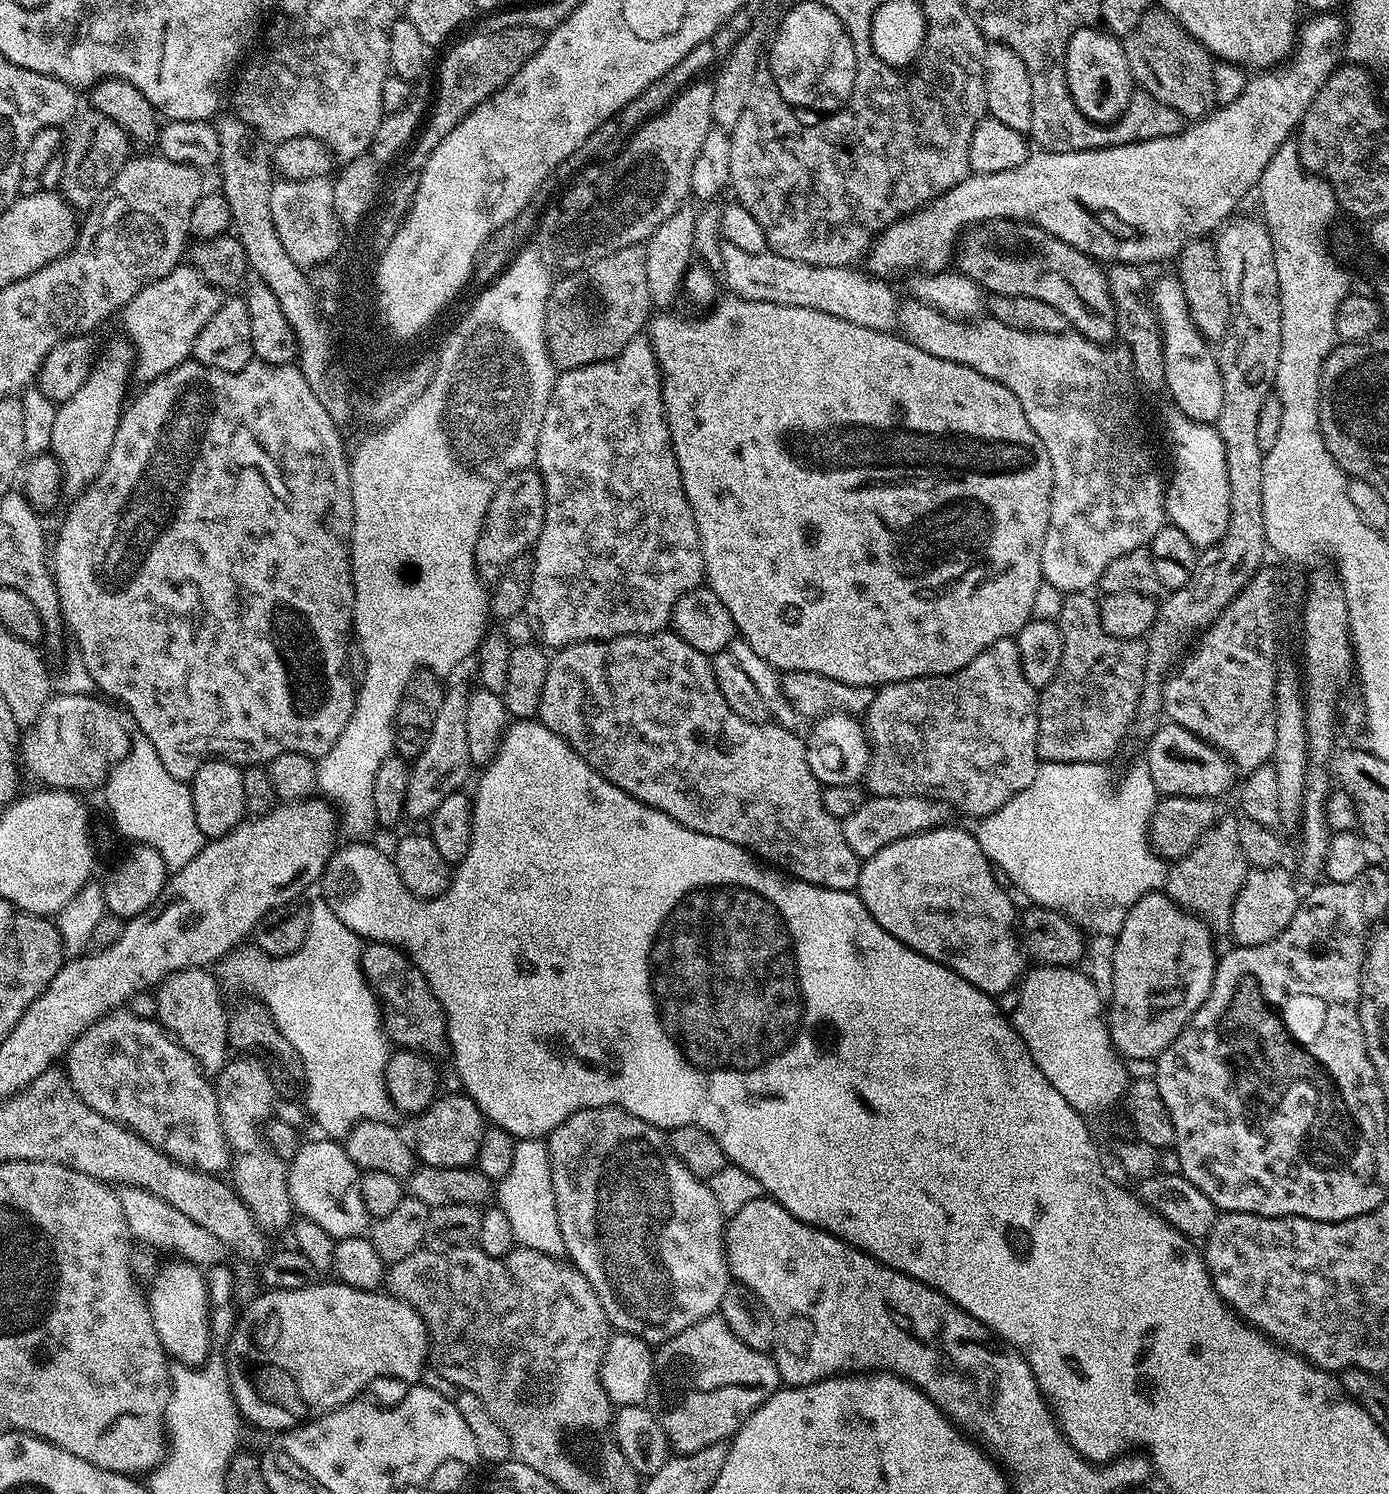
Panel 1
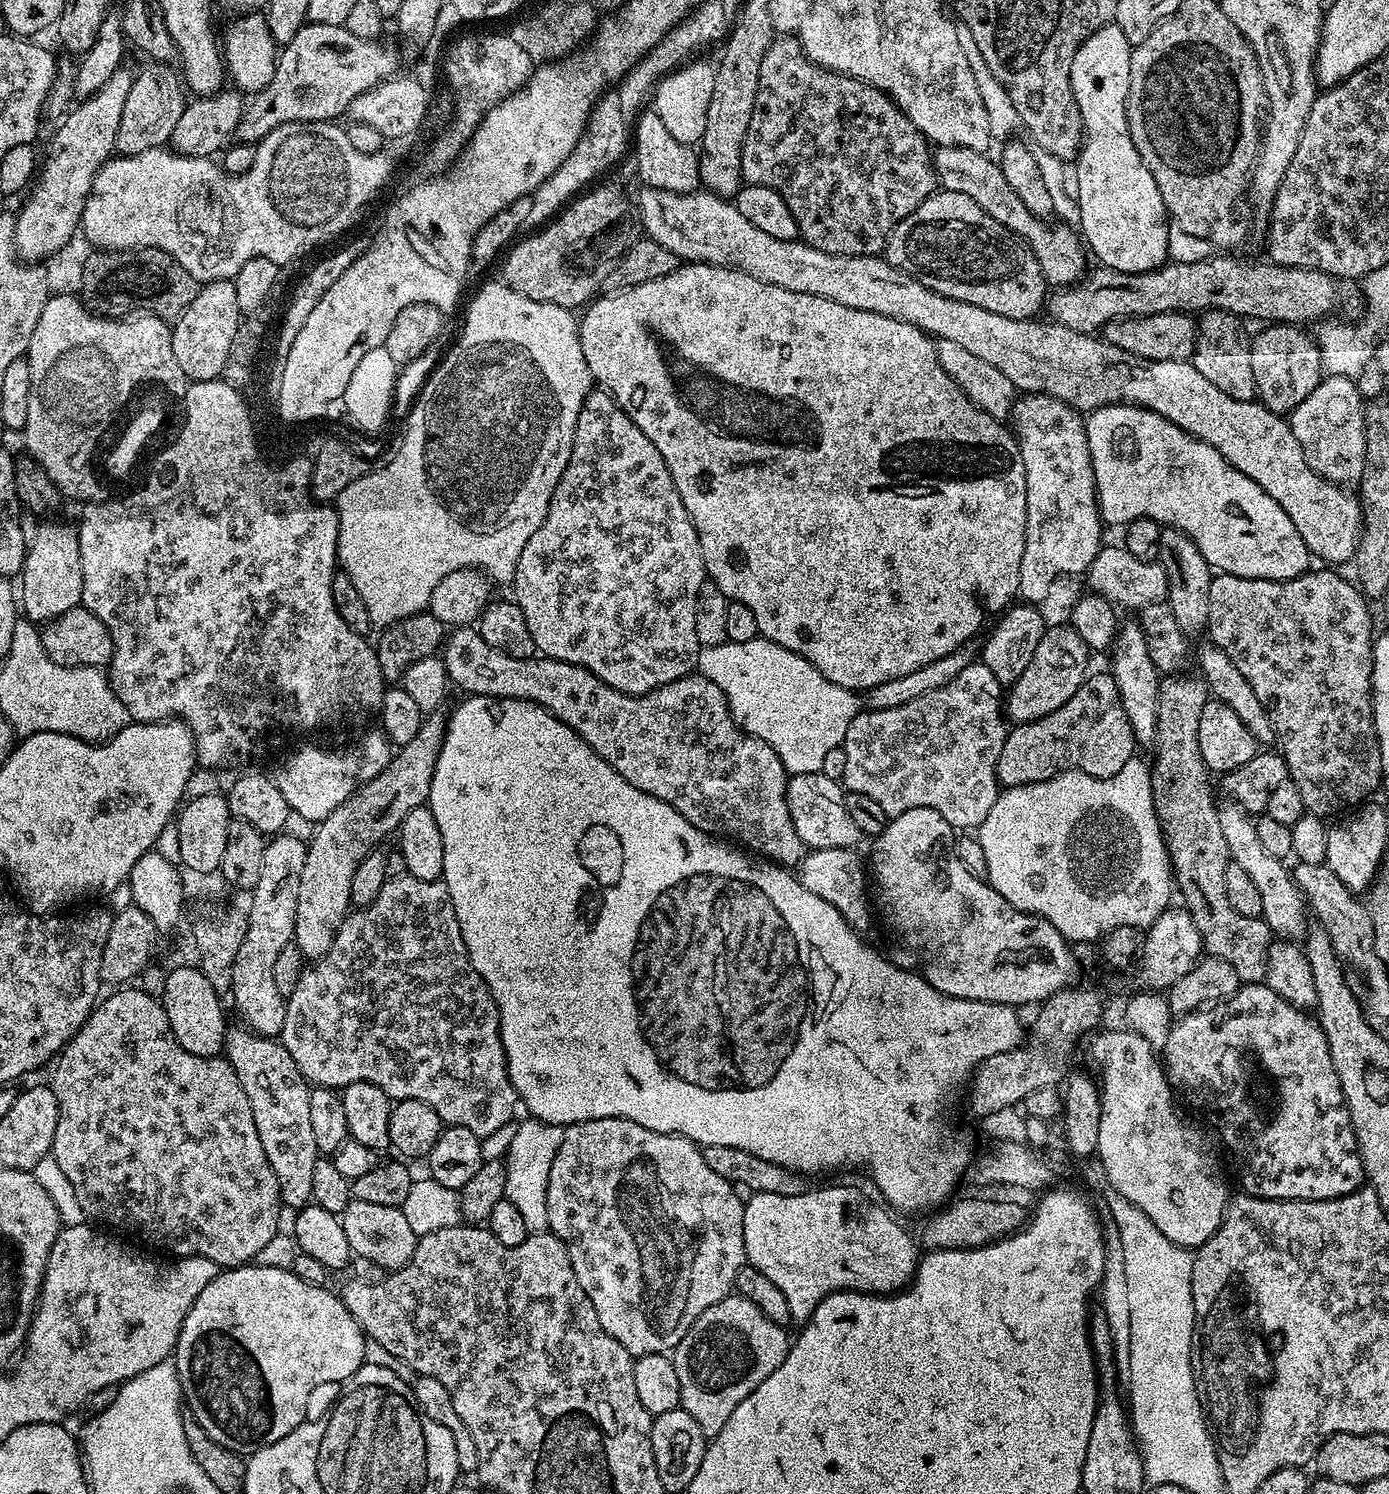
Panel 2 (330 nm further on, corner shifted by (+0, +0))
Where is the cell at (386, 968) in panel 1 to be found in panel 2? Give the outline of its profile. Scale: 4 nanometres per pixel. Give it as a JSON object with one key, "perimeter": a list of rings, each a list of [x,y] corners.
{"perimeter":[[[407,874],[393,875],[384,883],[382,890],[378,890],[378,898],[374,898],[374,902],[370,902],[365,908],[349,911],[334,938],[334,946],[330,946],[330,950],[321,960],[303,969],[294,992],[287,996],[286,1022],[278,1039],[285,1048],[291,1050],[298,1070],[307,1078],[309,1085],[342,1090],[354,1082],[370,1082],[381,1088],[393,1101],[426,1102],[426,1106],[430,1106],[430,1110],[434,1110],[434,1114],[438,1114],[438,1118],[445,1125],[457,1124],[481,1138],[494,1135],[508,1123],[511,1125],[512,1115],[518,1109],[518,1097],[510,1082],[508,1063],[500,1037],[500,1007],[496,1005],[486,982],[470,962],[466,942],[458,926],[458,914],[454,914],[454,902],[443,879],[423,880]]]}

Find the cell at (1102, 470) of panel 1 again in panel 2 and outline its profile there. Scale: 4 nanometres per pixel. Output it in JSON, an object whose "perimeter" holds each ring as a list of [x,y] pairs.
{"perimeter":[[[1030,392],[1021,395],[1012,406],[1011,423],[1016,423],[1014,435],[1020,442],[1022,462],[1026,466],[1026,550],[1022,554],[1020,571],[1021,601],[1033,606],[1043,605],[1043,600],[1052,592],[1056,580],[1063,576],[1087,573],[1094,558],[1100,553],[1100,506],[1096,499],[1094,466],[1088,449],[1084,429],[1085,417],[1070,407],[1064,400],[1046,395],[1045,392]]]}

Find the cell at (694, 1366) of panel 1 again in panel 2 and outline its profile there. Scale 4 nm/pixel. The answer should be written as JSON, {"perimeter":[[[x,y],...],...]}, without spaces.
{"perimeter":[[[729,1294],[725,1300],[703,1312],[694,1326],[690,1326],[682,1342],[672,1349],[670,1355],[678,1374],[680,1407],[690,1414],[690,1418],[694,1418],[694,1422],[698,1422],[698,1426],[702,1426],[702,1434],[706,1438],[718,1435],[722,1426],[730,1422],[730,1414],[734,1414],[734,1410],[738,1410],[738,1406],[742,1406],[742,1402],[746,1402],[746,1398],[750,1398],[750,1394],[754,1394],[754,1390],[758,1390],[758,1386],[762,1386],[762,1382],[766,1382],[766,1378],[770,1378],[770,1374],[774,1374],[774,1370],[786,1362],[790,1347],[788,1331],[785,1325],[770,1322],[770,1318],[766,1318],[766,1314],[762,1314],[754,1302],[739,1294]]]}

